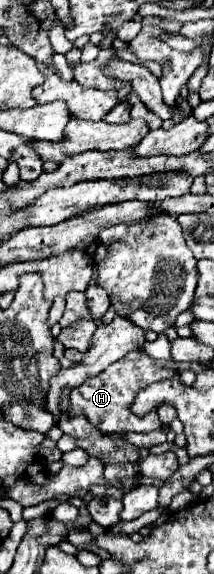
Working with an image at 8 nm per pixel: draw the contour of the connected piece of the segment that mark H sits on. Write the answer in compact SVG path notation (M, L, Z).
M144 350L128 352L120 362L114 362L112 366L108 366L100 376L88 378L88 382L84 382L84 386L78 386L76 390L72 390L70 392L70 410L72 410L72 414L88 416L92 420L92 424L98 426L106 434L118 434L118 432L126 432L126 430L132 430L132 432L158 430L162 424L160 424L156 412L150 412L144 418L136 418L132 414L130 406L132 406L138 390L146 388L152 382L170 378L174 374L176 374L176 370L158 368Z

